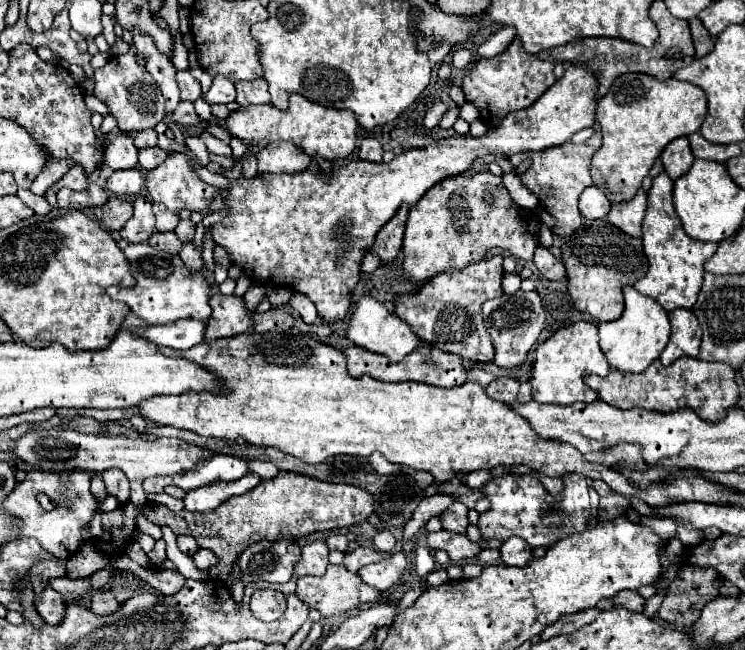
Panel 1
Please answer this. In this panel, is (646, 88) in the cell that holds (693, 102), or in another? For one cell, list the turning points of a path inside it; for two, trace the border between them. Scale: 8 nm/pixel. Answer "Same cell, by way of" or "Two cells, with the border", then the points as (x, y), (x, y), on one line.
Same cell, by way of (653, 82)

